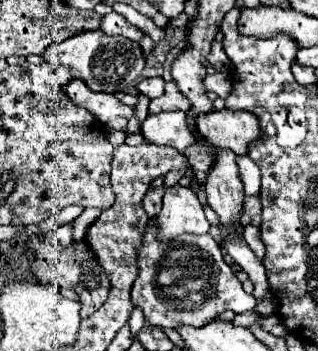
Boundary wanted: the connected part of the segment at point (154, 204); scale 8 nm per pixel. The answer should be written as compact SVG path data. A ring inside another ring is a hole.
M153 188L153 190L149 190L149 192L145 194L145 198L143 198L143 208L145 208L145 212L147 212L151 218L161 212L163 192L165 192L163 188Z

